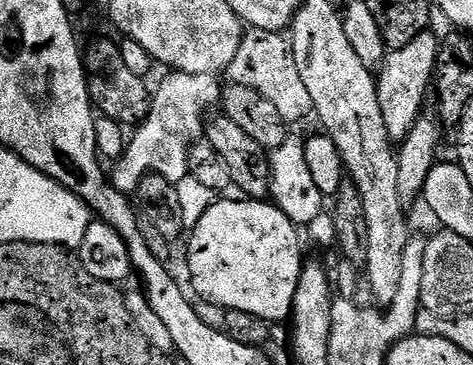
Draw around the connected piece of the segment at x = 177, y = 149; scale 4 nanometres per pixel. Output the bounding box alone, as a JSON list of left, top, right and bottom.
[111,72,223,195]

